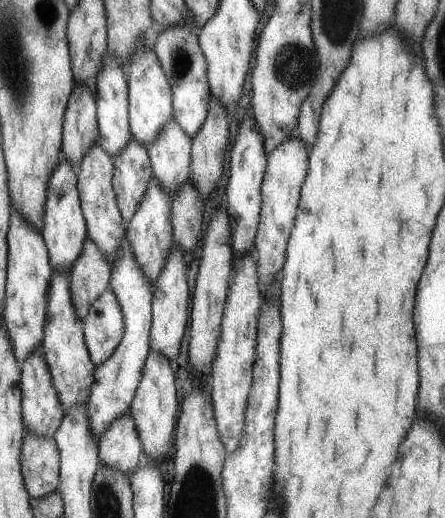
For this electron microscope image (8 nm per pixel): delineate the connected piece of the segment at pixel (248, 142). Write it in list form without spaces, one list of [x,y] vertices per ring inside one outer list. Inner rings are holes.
[[[247,112],[238,124],[235,144],[230,146],[229,182],[225,188],[227,196],[227,214],[231,218],[231,248],[233,248],[233,266],[245,256],[255,252],[255,235],[261,214],[261,183],[266,171],[265,136],[257,128],[255,116]]]

